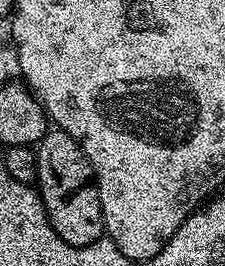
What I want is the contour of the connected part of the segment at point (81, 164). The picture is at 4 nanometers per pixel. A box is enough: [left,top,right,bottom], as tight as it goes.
[34,128,105,246]

